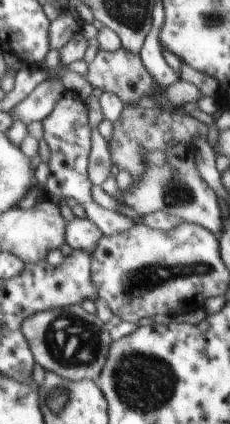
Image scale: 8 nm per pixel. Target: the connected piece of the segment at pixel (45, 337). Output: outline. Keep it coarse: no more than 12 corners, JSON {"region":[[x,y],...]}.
{"region":[[80,305],[23,323],[36,362],[98,380],[111,328]]}

